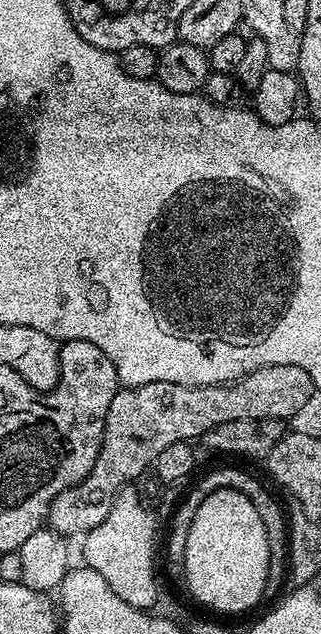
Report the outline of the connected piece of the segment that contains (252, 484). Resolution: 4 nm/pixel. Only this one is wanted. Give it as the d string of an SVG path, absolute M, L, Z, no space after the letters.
M224 466L221 470L210 471L205 478L198 478L199 477L195 479L195 482L197 481L196 487L194 487L185 498L183 495L183 497L179 499L178 505L171 515L170 529L166 534L166 548L168 546L169 560L176 562L176 564L183 563L184 553L186 552L186 536L190 532L190 524L194 520L194 512L198 512L198 504L202 504L202 500L206 500L206 496L210 496L210 492L214 492L215 490L237 490L245 494L245 496L251 500L254 504L254 508L258 508L258 516L262 516L262 524L266 528L268 543L272 549L272 555L270 556L270 573L266 580L266 594L269 599L271 597L272 600L279 599L282 591L285 589L284 578L286 582L286 575L289 573L288 524L286 521L285 507L282 508L276 503L275 496L272 495L254 475L247 474L246 471L239 470L236 466Z

